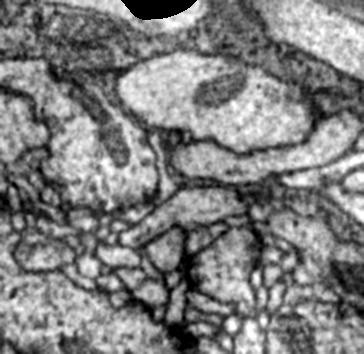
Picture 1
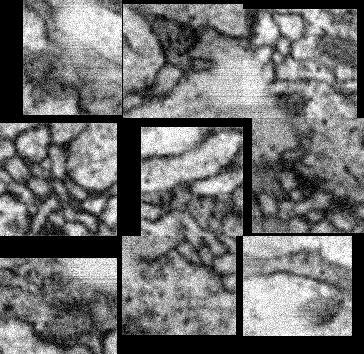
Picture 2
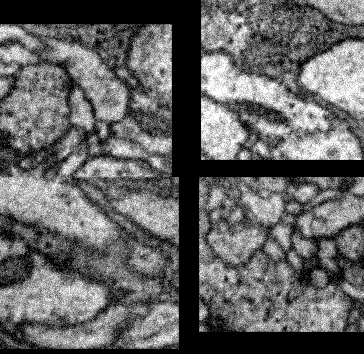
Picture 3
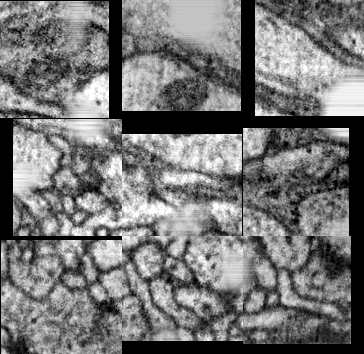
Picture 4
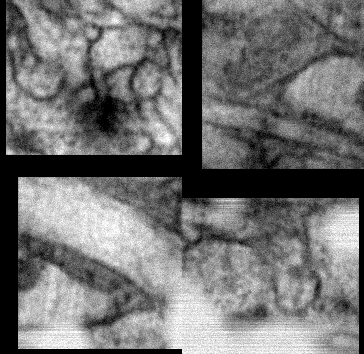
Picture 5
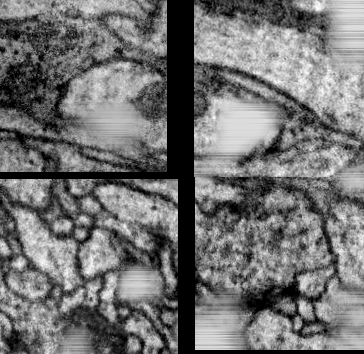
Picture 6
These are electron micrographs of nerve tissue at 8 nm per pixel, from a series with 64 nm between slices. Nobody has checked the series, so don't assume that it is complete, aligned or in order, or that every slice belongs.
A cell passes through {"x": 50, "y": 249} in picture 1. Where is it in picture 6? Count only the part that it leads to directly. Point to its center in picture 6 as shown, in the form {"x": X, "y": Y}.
{"x": 31, "y": 285}

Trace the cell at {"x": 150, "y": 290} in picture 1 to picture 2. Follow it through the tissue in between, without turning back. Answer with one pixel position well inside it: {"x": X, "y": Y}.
{"x": 39, "y": 187}

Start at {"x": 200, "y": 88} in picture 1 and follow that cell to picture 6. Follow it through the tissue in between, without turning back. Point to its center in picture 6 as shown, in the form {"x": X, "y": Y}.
{"x": 133, "y": 99}

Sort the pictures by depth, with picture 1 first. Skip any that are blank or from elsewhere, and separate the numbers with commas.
1, 2, 3, 4, 5, 6

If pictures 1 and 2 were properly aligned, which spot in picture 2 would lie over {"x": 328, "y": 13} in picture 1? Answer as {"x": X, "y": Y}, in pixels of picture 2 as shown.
{"x": 108, "y": 10}

